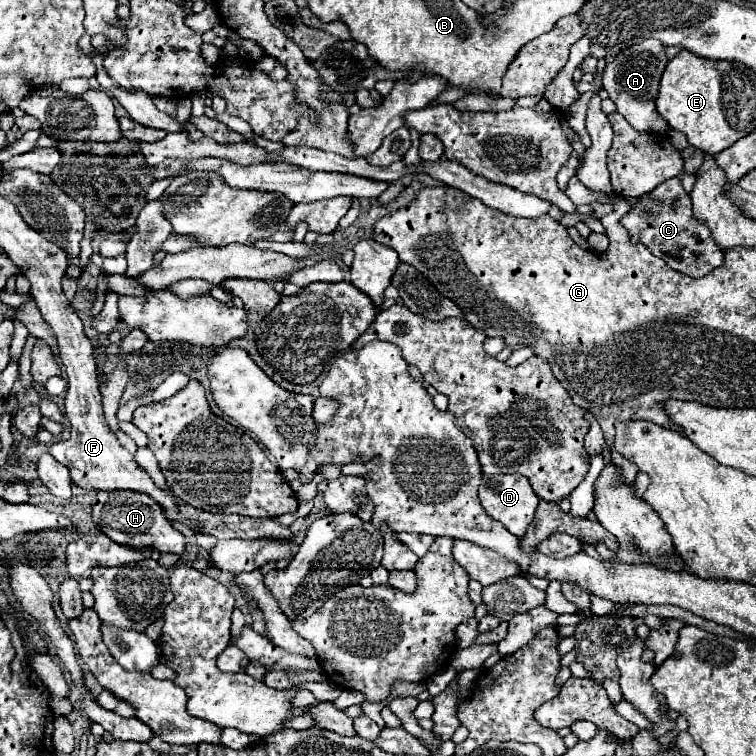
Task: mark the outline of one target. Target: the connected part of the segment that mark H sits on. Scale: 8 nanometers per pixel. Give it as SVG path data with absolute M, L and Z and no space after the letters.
M99 491L95 495L93 503L93 523L107 533L115 543L131 545L131 547L145 547L151 545L159 553L177 553L181 555L185 551L185 535L169 523L165 509L155 503L149 495L143 495L139 491Z

